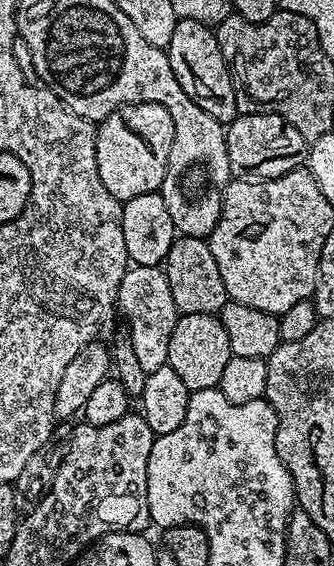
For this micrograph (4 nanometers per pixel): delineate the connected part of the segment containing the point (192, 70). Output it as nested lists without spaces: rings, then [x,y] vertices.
[[[178,19],[175,33],[171,33],[167,54],[179,85],[183,85],[183,93],[187,93],[187,97],[191,97],[191,101],[195,101],[195,105],[199,105],[203,113],[215,117],[215,121],[222,125],[228,125],[237,118],[239,112],[235,101],[233,78],[227,61],[223,61],[217,32],[210,24]]]

